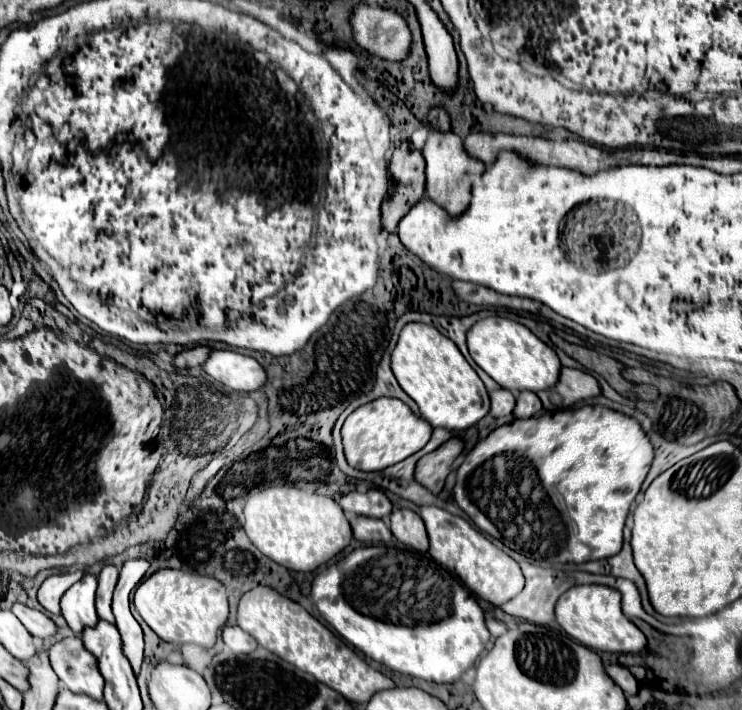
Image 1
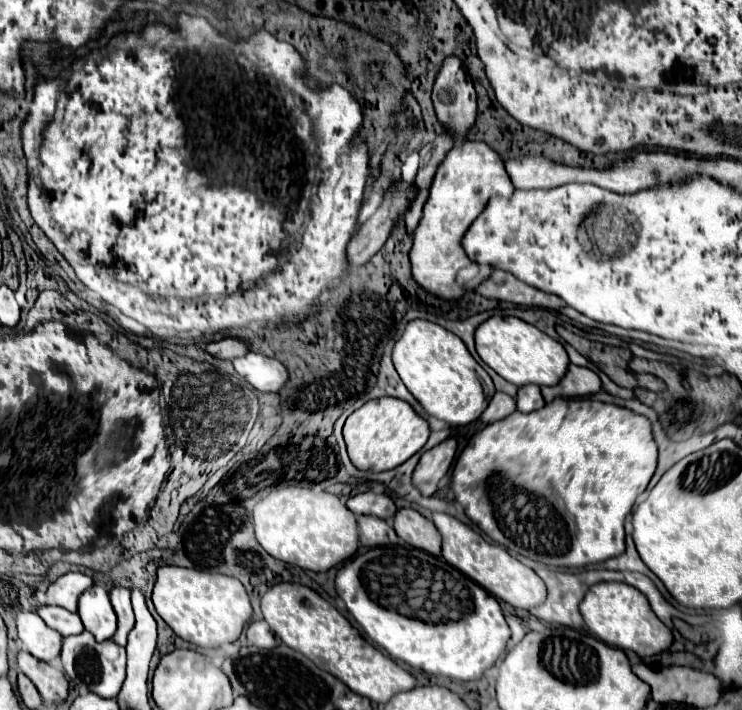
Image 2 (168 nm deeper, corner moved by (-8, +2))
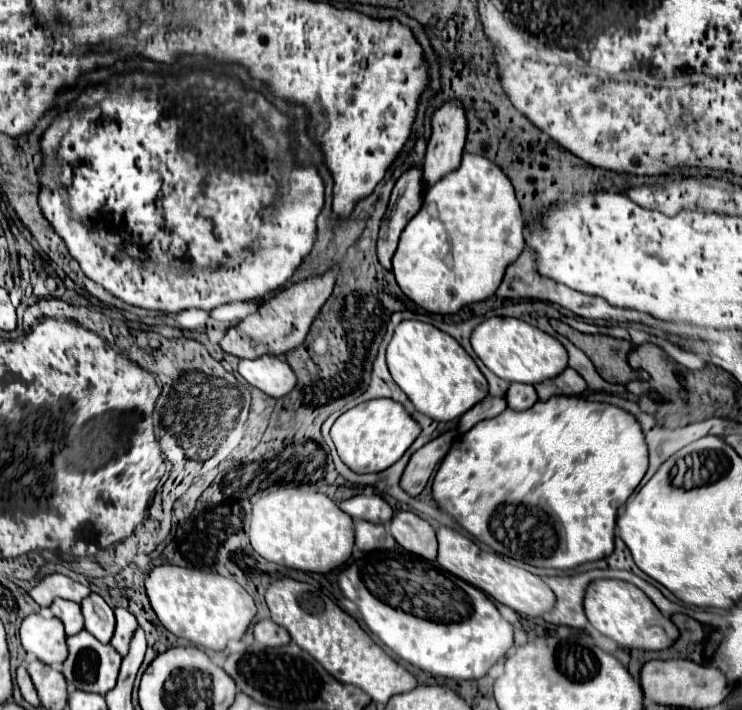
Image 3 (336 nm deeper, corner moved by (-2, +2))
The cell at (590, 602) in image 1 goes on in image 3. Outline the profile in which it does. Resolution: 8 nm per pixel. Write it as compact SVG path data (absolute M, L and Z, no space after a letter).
M623 580L591 582L585 594L585 616L593 628L597 628L603 636L615 640L621 648L665 650L679 636L675 624L669 618L665 618L637 586Z

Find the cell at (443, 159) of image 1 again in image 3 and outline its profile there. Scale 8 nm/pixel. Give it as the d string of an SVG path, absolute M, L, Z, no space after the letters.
M463 154L459 168L427 188L421 210L411 218L401 234L399 248L393 256L393 274L405 296L427 312L455 314L463 306L481 302L495 294L505 268L521 254L523 244L521 206L515 200L507 174L481 154Z

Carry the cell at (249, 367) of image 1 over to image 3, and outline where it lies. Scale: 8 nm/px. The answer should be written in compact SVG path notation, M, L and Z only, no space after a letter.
M261 356L255 360L239 360L237 372L267 396L281 398L295 386L293 370L275 356Z

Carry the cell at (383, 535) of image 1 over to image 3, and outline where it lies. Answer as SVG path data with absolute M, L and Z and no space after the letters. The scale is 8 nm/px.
M355 520L355 546L359 550L389 550L395 546L393 536L387 532L383 524L373 524L367 520Z

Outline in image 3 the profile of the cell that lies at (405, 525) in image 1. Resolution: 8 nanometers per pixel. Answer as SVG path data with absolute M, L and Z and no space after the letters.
M397 512L389 524L393 538L409 552L425 560L437 558L437 540L431 524L413 512Z

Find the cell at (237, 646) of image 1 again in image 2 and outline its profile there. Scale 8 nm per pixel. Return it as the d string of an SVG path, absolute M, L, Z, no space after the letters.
M257 620L251 622L247 628L247 640L259 648L273 648L277 646L277 636L273 634L273 630L269 630L269 624L265 620Z

